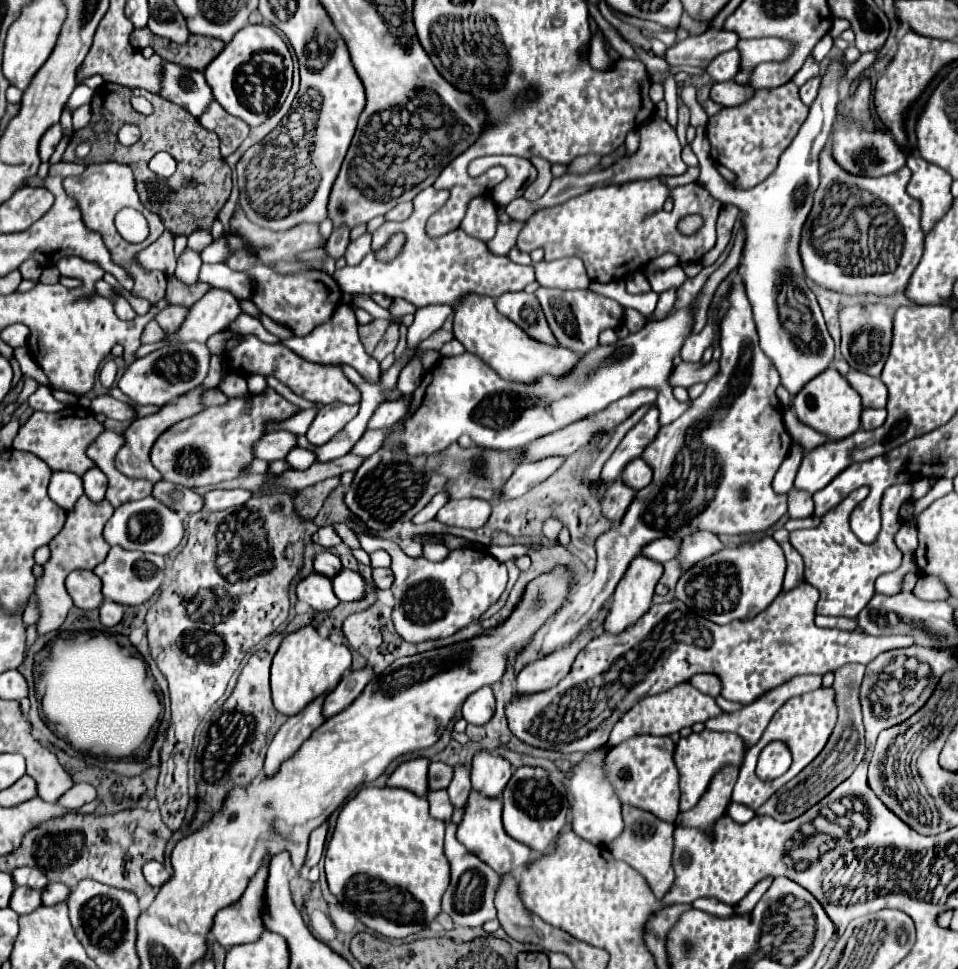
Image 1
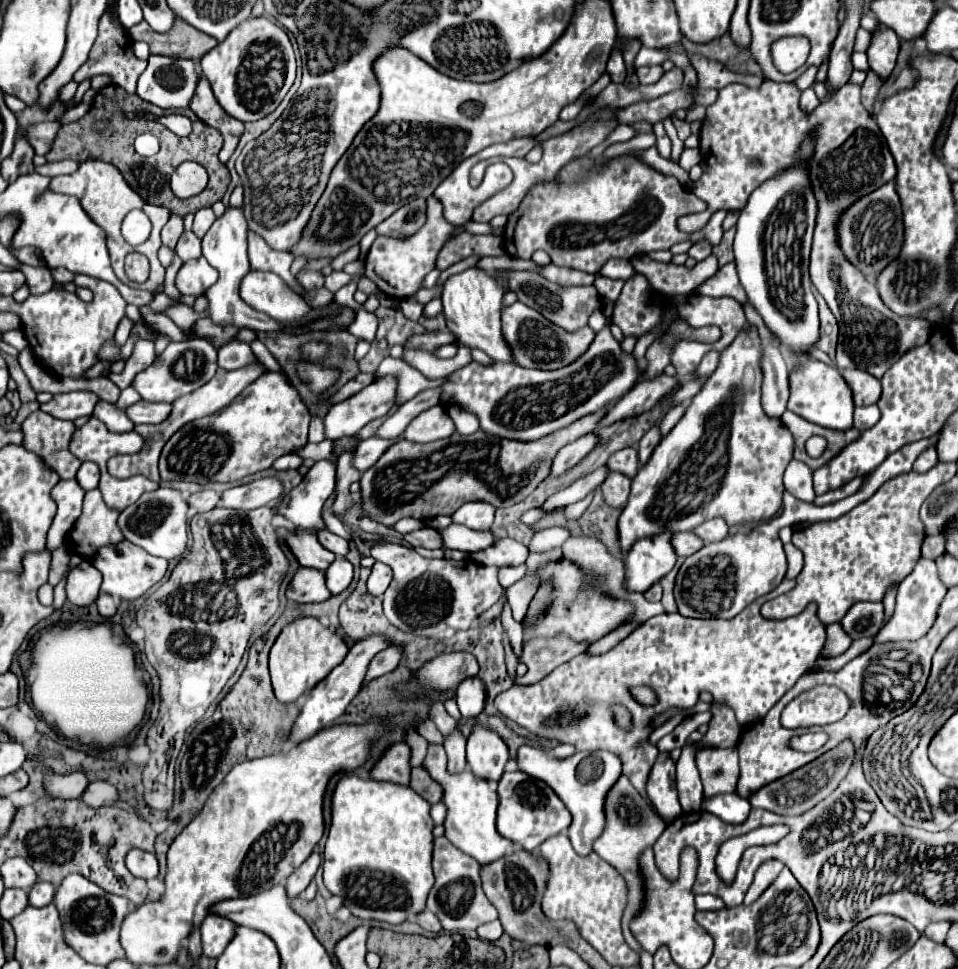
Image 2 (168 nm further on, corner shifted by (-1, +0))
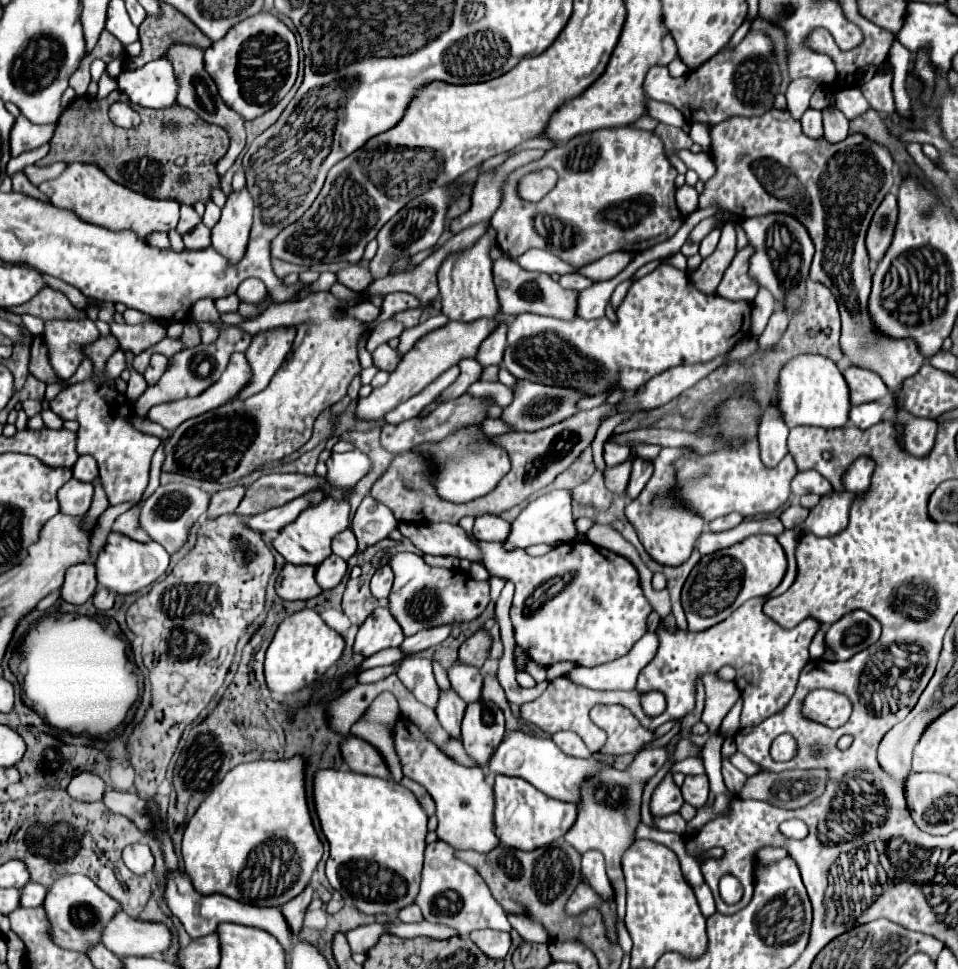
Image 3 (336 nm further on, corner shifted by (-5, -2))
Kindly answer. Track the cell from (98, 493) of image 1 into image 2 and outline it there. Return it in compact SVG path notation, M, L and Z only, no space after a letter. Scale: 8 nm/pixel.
M82 462L80 470L78 470L78 474L76 474L76 480L78 480L78 484L80 484L84 490L98 488L98 482L100 482L98 464L94 464L94 462Z

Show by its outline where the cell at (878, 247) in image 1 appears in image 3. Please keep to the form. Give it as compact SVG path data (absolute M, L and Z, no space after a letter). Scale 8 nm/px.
M886 194L882 204L878 206L878 210L874 212L868 232L866 232L866 250L868 250L870 260L880 262L882 256L886 254L886 250L890 248L892 238L894 238L896 220L898 220L896 196Z

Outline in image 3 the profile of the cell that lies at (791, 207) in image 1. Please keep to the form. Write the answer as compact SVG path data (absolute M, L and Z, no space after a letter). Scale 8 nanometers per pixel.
M784 212L742 218L740 226L746 232L748 244L754 248L754 254L750 256L750 276L758 282L760 288L770 290L774 300L788 312L788 316L798 314L806 300L806 280L814 256L814 244L806 226L792 214Z

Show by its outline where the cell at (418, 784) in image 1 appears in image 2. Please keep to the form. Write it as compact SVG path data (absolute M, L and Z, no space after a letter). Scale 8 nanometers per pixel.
M402 742L384 750L380 760L370 770L372 780L384 780L394 784L410 784L410 748Z

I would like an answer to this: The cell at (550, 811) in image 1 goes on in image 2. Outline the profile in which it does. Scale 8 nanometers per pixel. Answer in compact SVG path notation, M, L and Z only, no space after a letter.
M504 772L498 780L498 818L496 828L500 836L520 844L524 850L536 850L546 838L564 832L570 826L570 812L562 800L540 780L526 776L524 772Z

